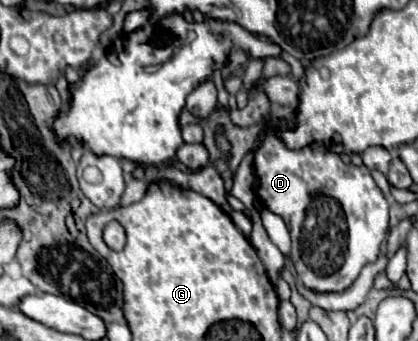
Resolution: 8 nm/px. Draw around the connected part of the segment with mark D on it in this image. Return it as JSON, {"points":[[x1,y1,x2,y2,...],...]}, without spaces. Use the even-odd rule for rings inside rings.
{"points":[[274,129,266,135,262,145,254,153,256,167,256,195,266,203,266,207,280,215,290,229,292,251,290,259,294,269,304,283,306,289,314,293,338,293,348,289,362,267,376,261,380,253,380,243,388,231,388,201,382,195,380,187,374,183,370,171,362,167,346,165,340,155,330,153,322,143,310,145,300,151,290,151,286,145,274,135]]}

